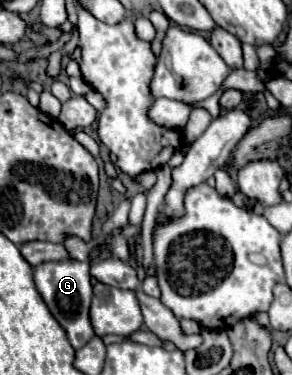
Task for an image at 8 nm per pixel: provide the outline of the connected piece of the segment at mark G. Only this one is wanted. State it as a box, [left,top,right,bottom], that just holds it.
[34,262,94,350]

